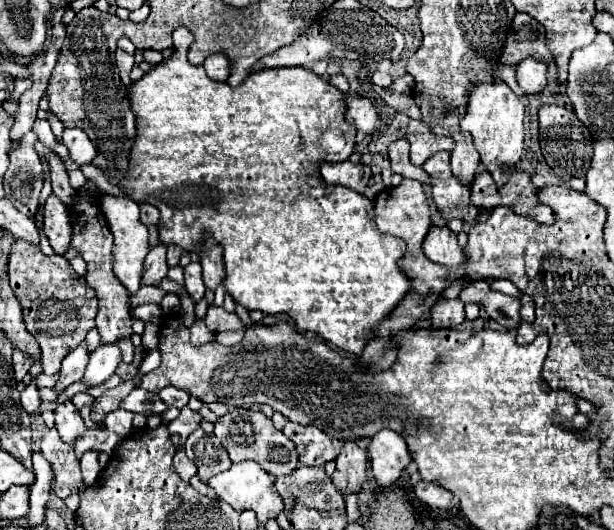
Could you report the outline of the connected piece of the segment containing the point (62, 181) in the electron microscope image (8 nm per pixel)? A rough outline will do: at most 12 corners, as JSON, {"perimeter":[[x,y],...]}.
{"perimeter":[[51,155],[53,195],[63,203],[71,203],[75,189],[61,165],[61,159]]}

